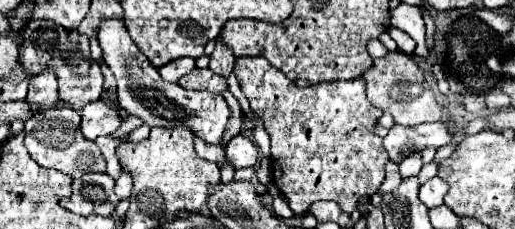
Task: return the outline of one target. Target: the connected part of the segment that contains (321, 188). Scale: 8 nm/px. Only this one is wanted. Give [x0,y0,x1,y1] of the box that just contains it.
[235,57,387,213]

